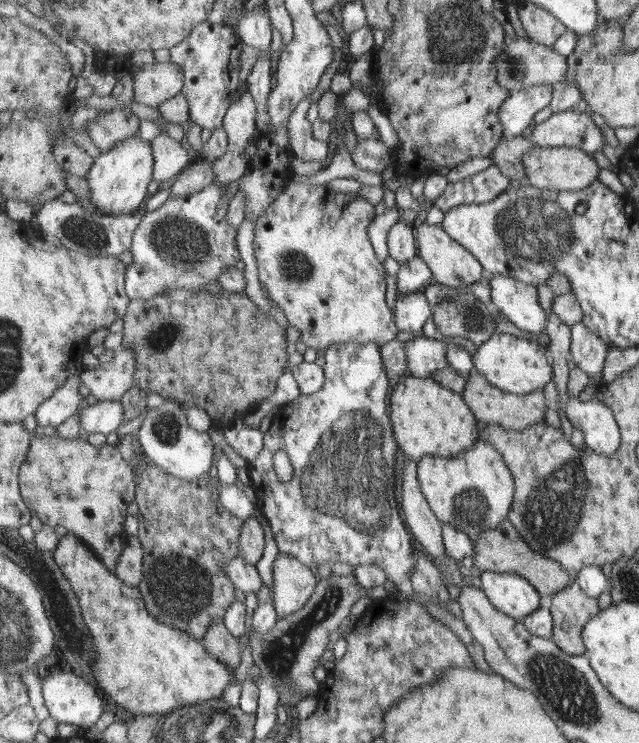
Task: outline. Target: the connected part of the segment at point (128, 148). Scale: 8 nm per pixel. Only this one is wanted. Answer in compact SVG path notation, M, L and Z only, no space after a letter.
M135 135L118 142L112 149L102 151L90 167L87 181L90 188L91 207L97 207L105 215L133 214L140 211L154 179L154 148L152 142Z

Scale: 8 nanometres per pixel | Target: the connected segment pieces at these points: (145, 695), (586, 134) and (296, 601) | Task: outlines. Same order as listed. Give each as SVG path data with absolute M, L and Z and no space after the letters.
M67 533L57 549L54 560L62 574L71 584L75 592L86 624L95 638L95 646L99 660L93 664L95 678L101 684L105 694L113 698L117 704L125 706L127 712L166 716L174 710L187 705L197 705L207 700L219 700L226 693L228 686L235 682L235 669L222 660L215 658L203 641L190 635L187 631L175 628L161 622L152 615L146 605L146 600L138 587L128 585L90 549L78 536Z
M579 107L571 111L551 114L542 123L535 124L531 139L541 147L577 147L587 154L605 152L606 136L593 118Z
M285 552L277 554L272 570L273 603L278 616L285 618L301 610L314 595L318 575L314 568Z

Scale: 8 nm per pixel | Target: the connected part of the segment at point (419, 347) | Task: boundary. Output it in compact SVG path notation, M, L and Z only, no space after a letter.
M424 335L406 342L407 366L411 374L417 378L429 378L435 371L449 367L444 344Z

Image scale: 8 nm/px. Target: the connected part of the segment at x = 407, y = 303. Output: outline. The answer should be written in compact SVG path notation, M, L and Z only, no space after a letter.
M423 290L397 297L394 307L395 325L399 331L419 333L434 312L425 298Z

